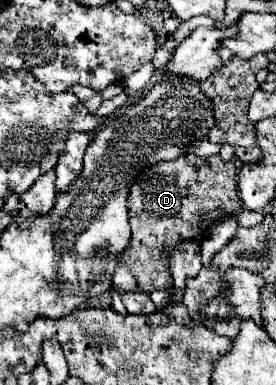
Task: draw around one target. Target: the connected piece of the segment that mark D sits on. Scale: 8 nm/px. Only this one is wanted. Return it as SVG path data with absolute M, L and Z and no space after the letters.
M186 154L174 162L154 164L138 176L128 196L132 242L120 260L134 272L142 292L150 294L154 290L170 290L172 276L166 256L180 242L202 238L204 232L222 216L238 214L242 210L236 176L236 162L224 162L220 154L210 158Z

